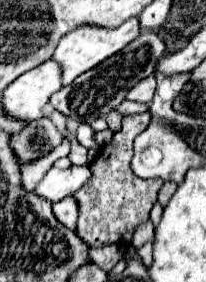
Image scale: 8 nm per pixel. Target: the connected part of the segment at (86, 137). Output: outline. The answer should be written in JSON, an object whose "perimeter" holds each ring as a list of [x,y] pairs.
{"perimeter":[[[81,123],[79,127],[77,127],[77,141],[83,145],[83,147],[87,147],[87,149],[97,149],[99,145],[95,143],[95,139],[93,139],[93,129],[87,125],[87,123]]]}

